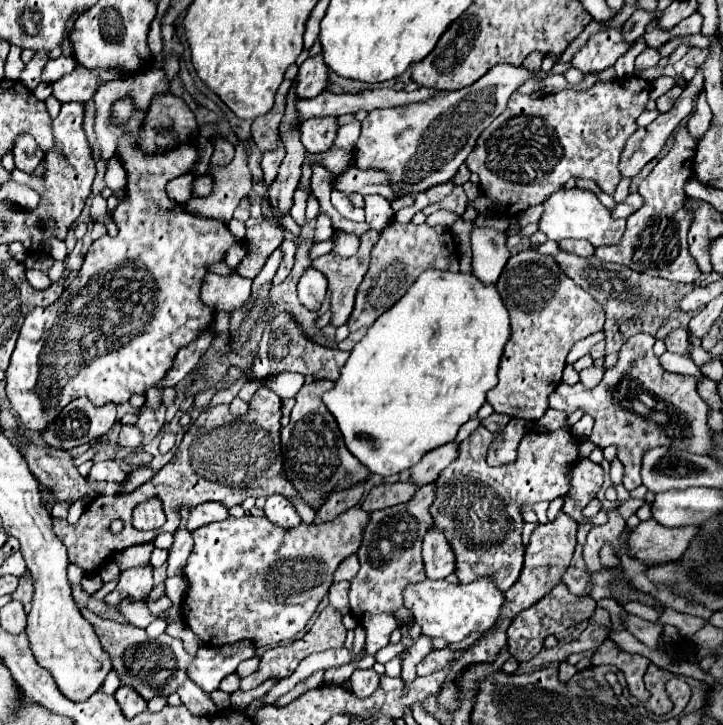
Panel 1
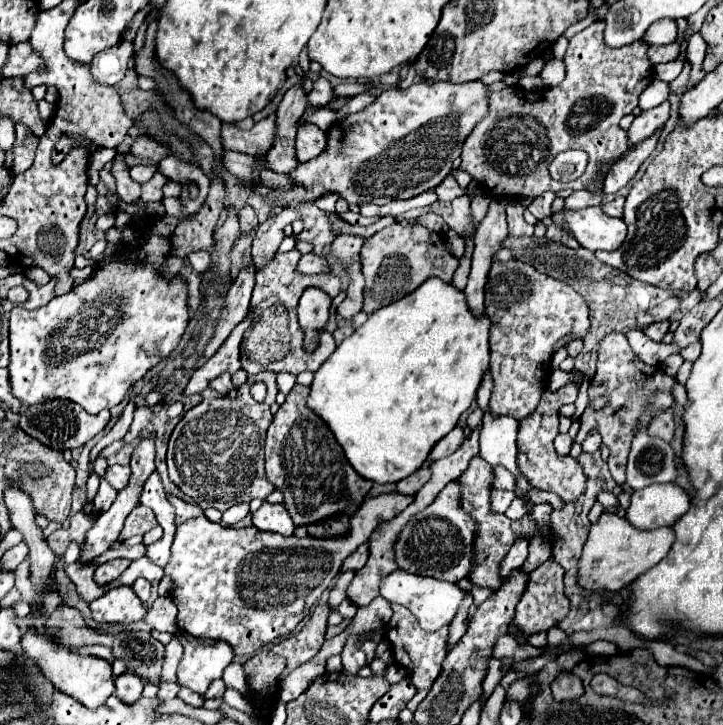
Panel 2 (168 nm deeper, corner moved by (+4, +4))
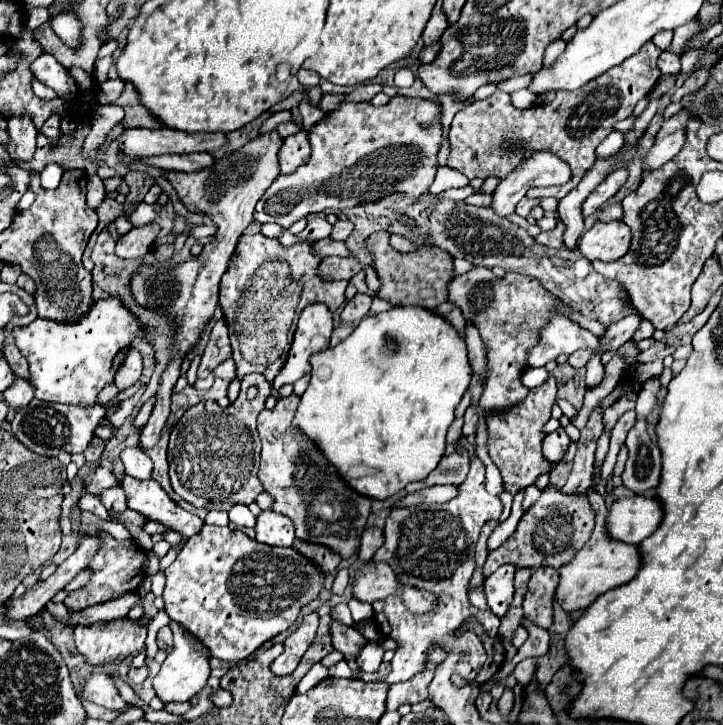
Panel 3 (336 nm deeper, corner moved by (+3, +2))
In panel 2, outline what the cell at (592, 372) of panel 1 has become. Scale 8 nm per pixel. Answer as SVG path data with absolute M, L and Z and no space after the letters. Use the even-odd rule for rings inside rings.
M566 384L558 388L556 392L544 392L542 400L538 402L538 408L530 420L520 420L518 422L518 456L516 464L522 476L540 490L548 490L558 494L564 502L574 502L586 488L586 476L582 466L572 458L572 456L558 456L552 442L558 434L558 408L562 404L572 404L578 396L578 386L576 384Z

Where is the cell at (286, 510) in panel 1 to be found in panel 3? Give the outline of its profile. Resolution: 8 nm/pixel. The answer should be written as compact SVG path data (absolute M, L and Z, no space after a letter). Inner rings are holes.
M261 512L257 516L257 524L255 524L255 532L257 532L257 540L271 544L271 546L293 546L295 540L295 530L293 530L293 522L291 518L277 514L277 512Z

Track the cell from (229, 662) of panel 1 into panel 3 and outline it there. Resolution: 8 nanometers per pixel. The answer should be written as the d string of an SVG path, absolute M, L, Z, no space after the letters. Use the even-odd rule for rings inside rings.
M171 622L171 630L173 630L173 650L169 652L167 660L163 662L159 674L155 676L153 680L153 686L155 686L155 692L157 696L167 704L167 702L185 702L185 700L191 700L195 694L199 694L205 686L207 686L207 680L211 676L211 666L209 666L209 660L211 660L211 654L207 650L207 646L203 646L193 634L189 634L187 630L183 630L179 624Z

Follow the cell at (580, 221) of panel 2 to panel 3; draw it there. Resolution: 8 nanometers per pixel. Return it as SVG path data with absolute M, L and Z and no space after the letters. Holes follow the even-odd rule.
M597 220L591 230L583 232L577 250L589 260L617 260L629 250L631 230L621 220L617 222L601 222Z

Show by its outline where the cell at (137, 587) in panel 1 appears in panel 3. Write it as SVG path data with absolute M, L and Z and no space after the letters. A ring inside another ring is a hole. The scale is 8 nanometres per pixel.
M129 616L115 620L99 620L91 626L75 628L77 650L89 664L123 660L145 646L147 628Z

